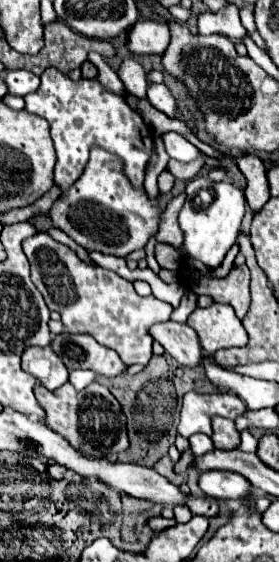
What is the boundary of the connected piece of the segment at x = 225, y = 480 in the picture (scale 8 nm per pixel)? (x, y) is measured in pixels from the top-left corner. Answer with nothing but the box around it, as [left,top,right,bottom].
[200,470,254,500]

